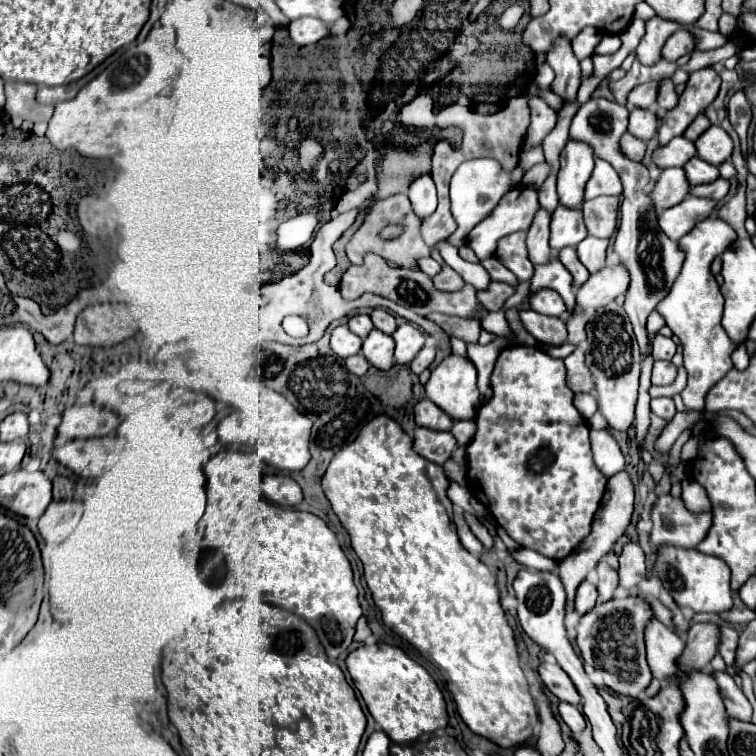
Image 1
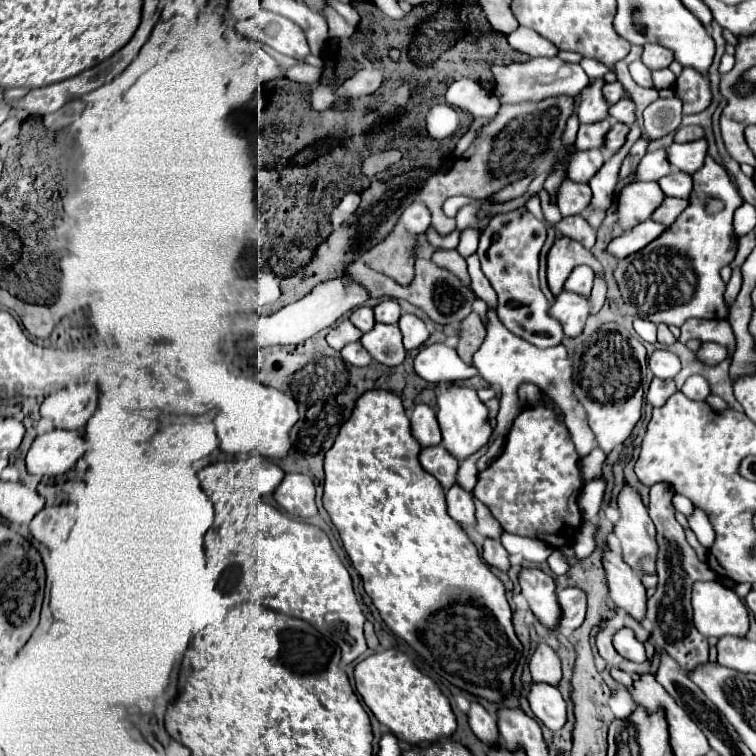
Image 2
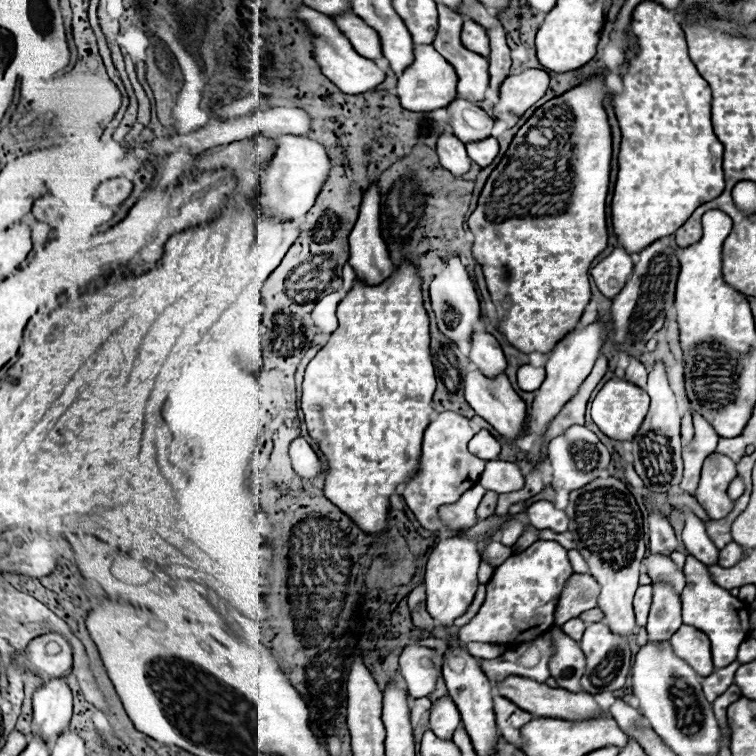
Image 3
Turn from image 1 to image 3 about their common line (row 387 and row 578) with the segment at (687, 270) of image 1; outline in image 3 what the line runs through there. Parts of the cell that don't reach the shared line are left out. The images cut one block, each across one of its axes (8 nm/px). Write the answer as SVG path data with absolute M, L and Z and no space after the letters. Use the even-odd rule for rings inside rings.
M694 556L686 558L684 564L686 588L682 590L682 620L702 630L712 642L712 660L716 668L724 668L736 660L738 646L748 638L748 606L732 596L728 590L714 584L708 566Z

